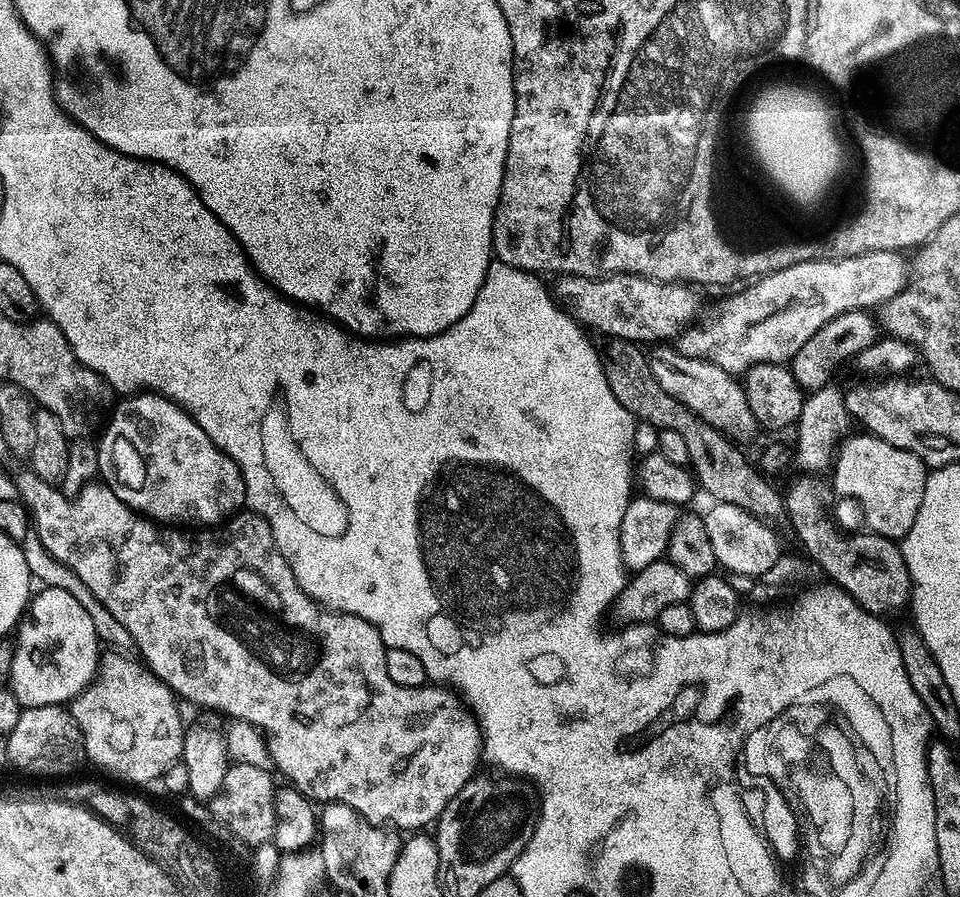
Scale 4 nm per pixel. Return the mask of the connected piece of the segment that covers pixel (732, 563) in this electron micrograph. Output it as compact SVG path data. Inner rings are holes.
M716 502L711 506L713 508L709 512L705 511L703 517L717 565L721 569L725 568L723 569L725 573L737 572L740 576L760 578L766 574L766 570L770 569L775 560L782 555L780 540L771 532L773 529L736 505Z

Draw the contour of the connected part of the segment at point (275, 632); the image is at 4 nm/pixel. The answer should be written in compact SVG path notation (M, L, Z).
M31 470L15 473L14 481L16 495L20 503L28 509L34 535L40 539L42 546L54 560L72 570L87 586L90 594L94 594L94 598L98 598L102 606L106 606L106 610L110 610L110 614L114 614L114 618L118 618L118 622L122 622L122 626L130 630L139 655L144 655L142 660L148 671L153 672L181 701L189 700L200 708L209 708L210 711L221 712L232 720L245 720L252 724L268 745L268 759L274 768L276 764L275 771L280 771L288 779L285 781L309 800L320 806L345 804L377 826L391 825L396 830L424 830L427 829L424 828L427 824L428 827L435 825L442 810L446 810L450 798L454 798L454 794L458 794L458 790L462 790L462 786L466 786L468 781L477 775L476 767L482 764L482 741L475 717L462 707L461 701L447 687L407 688L392 682L386 670L388 649L384 647L384 640L376 627L354 614L334 612L331 608L325 608L319 600L306 594L306 590L298 586L286 558L278 550L270 526L255 512L244 510L231 517L226 526L216 526L211 530L184 530L179 536L176 533L179 531L172 526L161 527L159 532L155 523L137 514L103 482L85 484L73 499L56 484L48 484Z

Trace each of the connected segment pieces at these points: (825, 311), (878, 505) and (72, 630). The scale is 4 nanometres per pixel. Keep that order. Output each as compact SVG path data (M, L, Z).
M878 250L863 252L857 256L843 256L837 260L807 260L786 270L769 272L755 282L749 283L745 292L737 294L733 300L724 304L724 309L709 324L693 326L678 338L678 350L684 356L708 360L714 366L733 374L743 374L755 364L787 365L802 350L806 342L826 322L838 318L838 314L857 310L872 310L872 307L883 306L890 298L904 291L910 279L910 264L904 261L905 253L897 250Z
M871 434L859 435L849 435L839 445L830 468L831 483L841 497L856 498L864 511L864 523L871 531L899 542L914 524L918 506L922 504L922 490L926 490L929 469L915 452L890 446Z
M41 587L31 597L26 615L18 625L19 632L20 634L17 637L15 635L14 638L16 653L14 654L10 687L24 708L50 706L51 704L67 705L96 679L102 645L96 636L94 622L90 622L90 614L86 614L86 610L82 610L82 602L78 602L78 598L74 598L74 594L66 594L66 590L61 588Z

